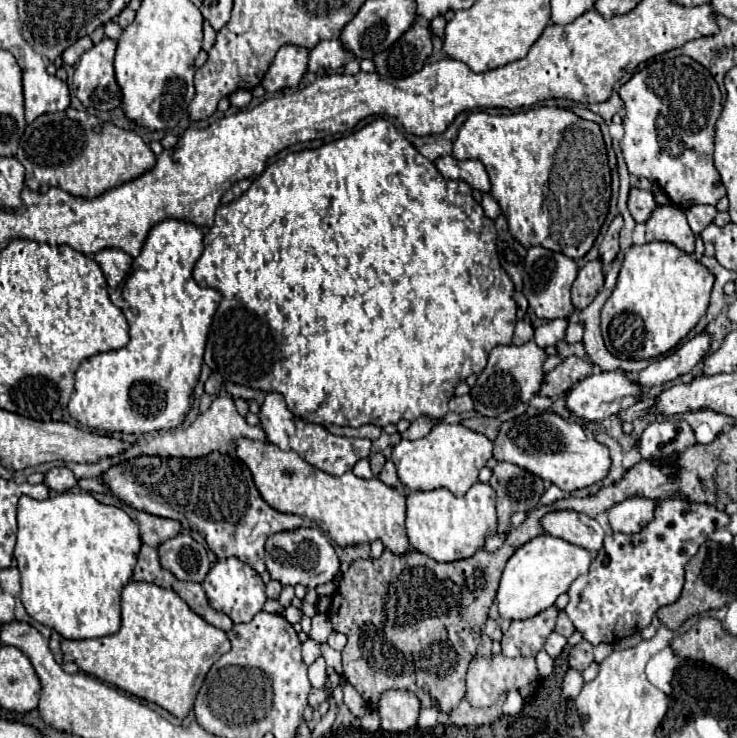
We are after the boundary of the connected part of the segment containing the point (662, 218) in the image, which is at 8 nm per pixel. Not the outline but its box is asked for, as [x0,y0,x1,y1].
[645,204,695,254]

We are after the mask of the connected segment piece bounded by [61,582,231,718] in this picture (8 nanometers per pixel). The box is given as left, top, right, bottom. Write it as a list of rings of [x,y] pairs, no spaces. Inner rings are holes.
[[[129,582],[121,594],[121,614],[123,622],[117,634],[93,640],[61,640],[63,660],[77,664],[81,672],[101,682],[185,718],[207,670],[231,650],[227,634],[195,614],[177,592],[153,582]]]

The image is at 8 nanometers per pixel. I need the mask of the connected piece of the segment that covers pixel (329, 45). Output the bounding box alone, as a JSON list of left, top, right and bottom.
[309,38,351,76]

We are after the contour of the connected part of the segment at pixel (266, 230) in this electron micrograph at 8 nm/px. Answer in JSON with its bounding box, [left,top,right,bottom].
[193,118,517,428]

